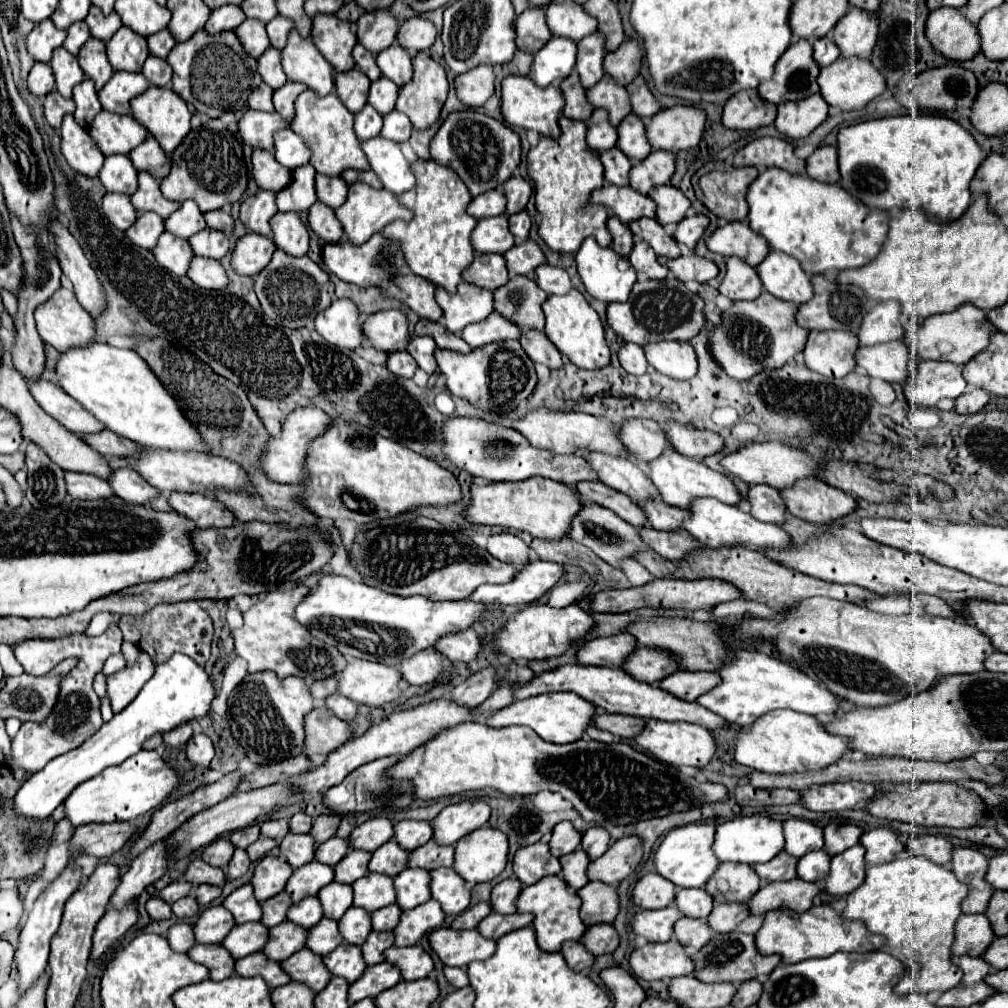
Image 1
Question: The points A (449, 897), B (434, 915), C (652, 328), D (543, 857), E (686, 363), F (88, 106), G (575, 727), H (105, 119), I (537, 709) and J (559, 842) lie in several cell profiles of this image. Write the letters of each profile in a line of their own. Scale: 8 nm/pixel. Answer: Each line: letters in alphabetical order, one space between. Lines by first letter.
A
B
C
D
E
F
G I
H
J

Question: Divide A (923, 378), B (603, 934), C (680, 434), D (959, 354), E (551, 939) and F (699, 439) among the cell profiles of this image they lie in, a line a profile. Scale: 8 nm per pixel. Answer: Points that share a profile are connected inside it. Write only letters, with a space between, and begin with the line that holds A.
A
B
C F
D
E

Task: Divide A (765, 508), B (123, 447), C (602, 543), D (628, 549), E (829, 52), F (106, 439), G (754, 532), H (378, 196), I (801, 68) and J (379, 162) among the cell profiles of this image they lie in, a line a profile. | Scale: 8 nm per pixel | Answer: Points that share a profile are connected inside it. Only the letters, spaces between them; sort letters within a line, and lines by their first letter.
A
B F
C D
E
G
H
I
J

